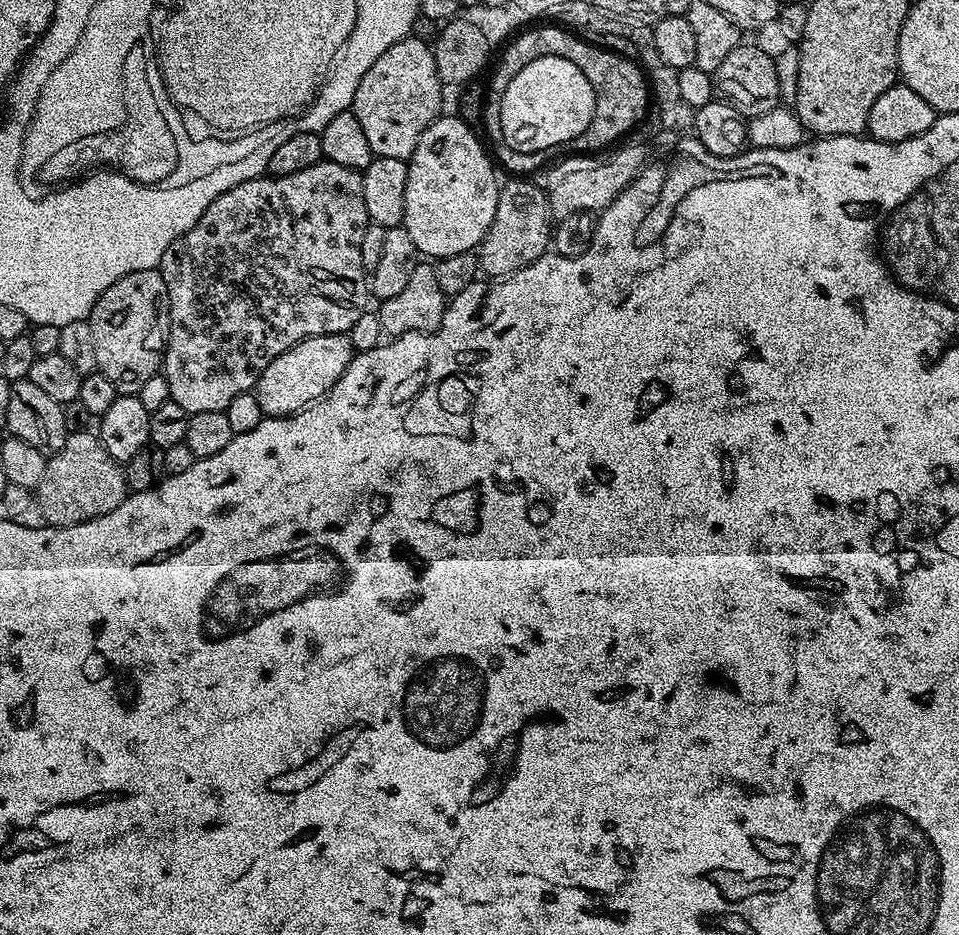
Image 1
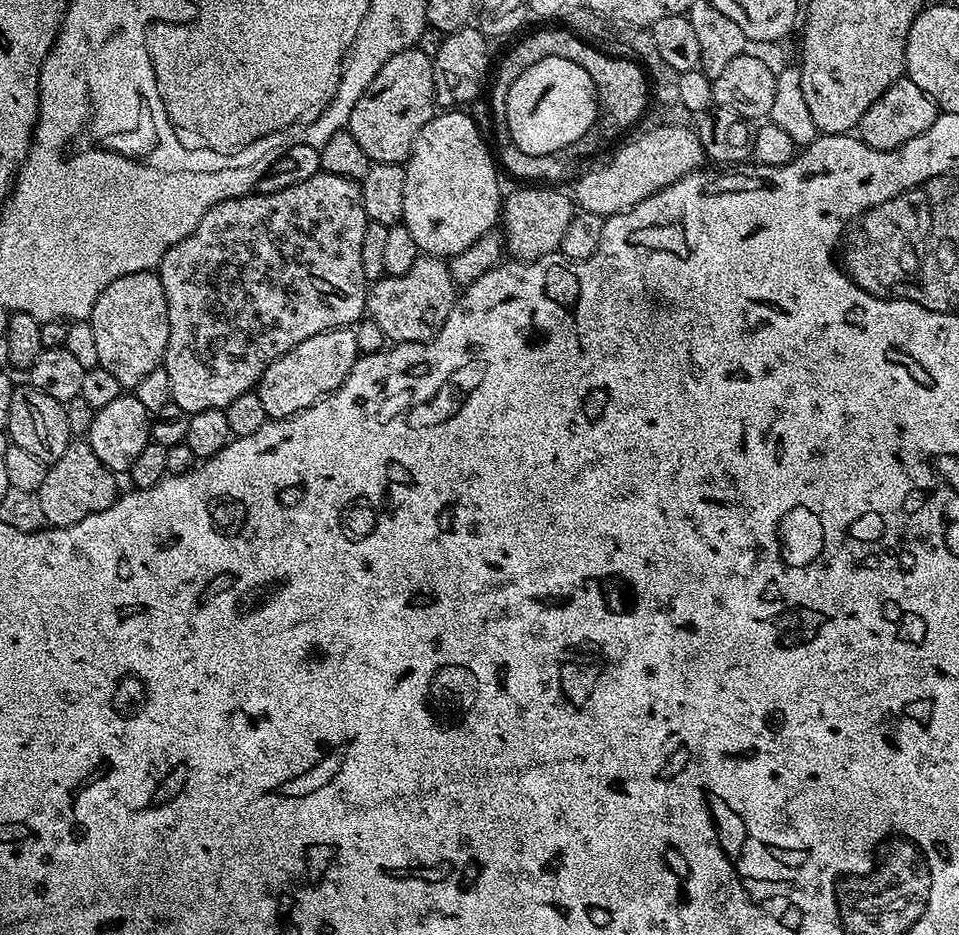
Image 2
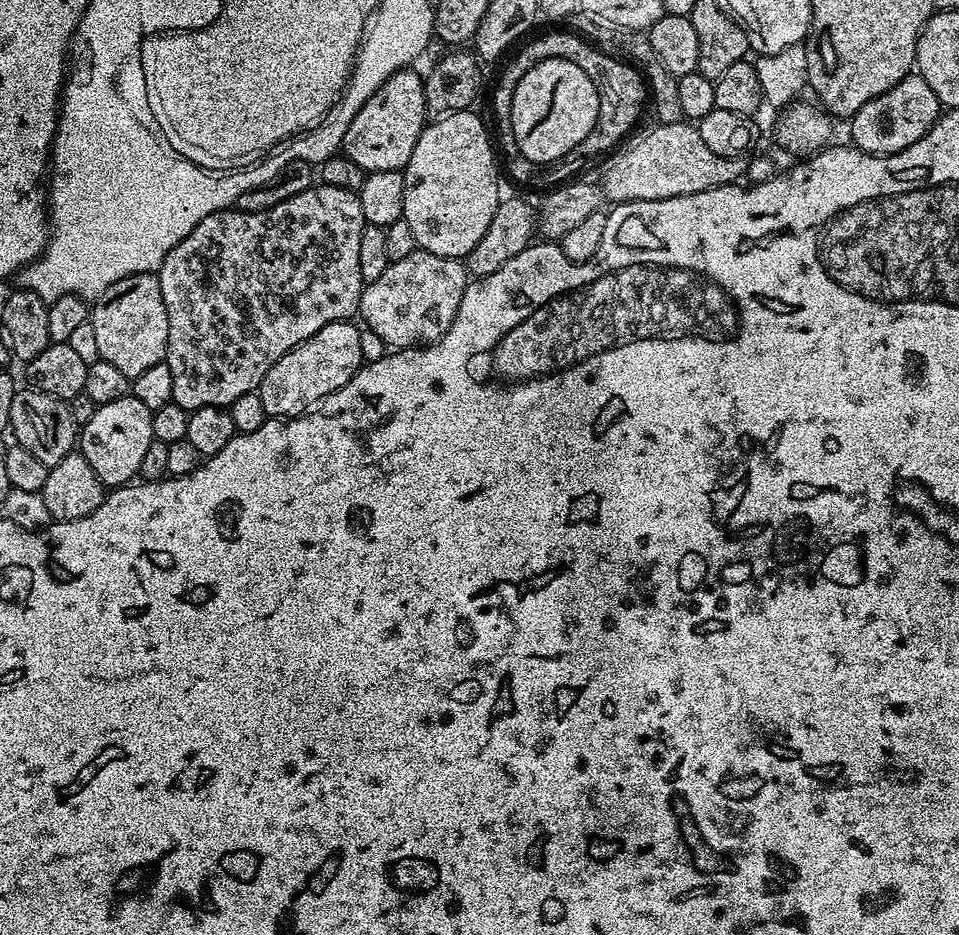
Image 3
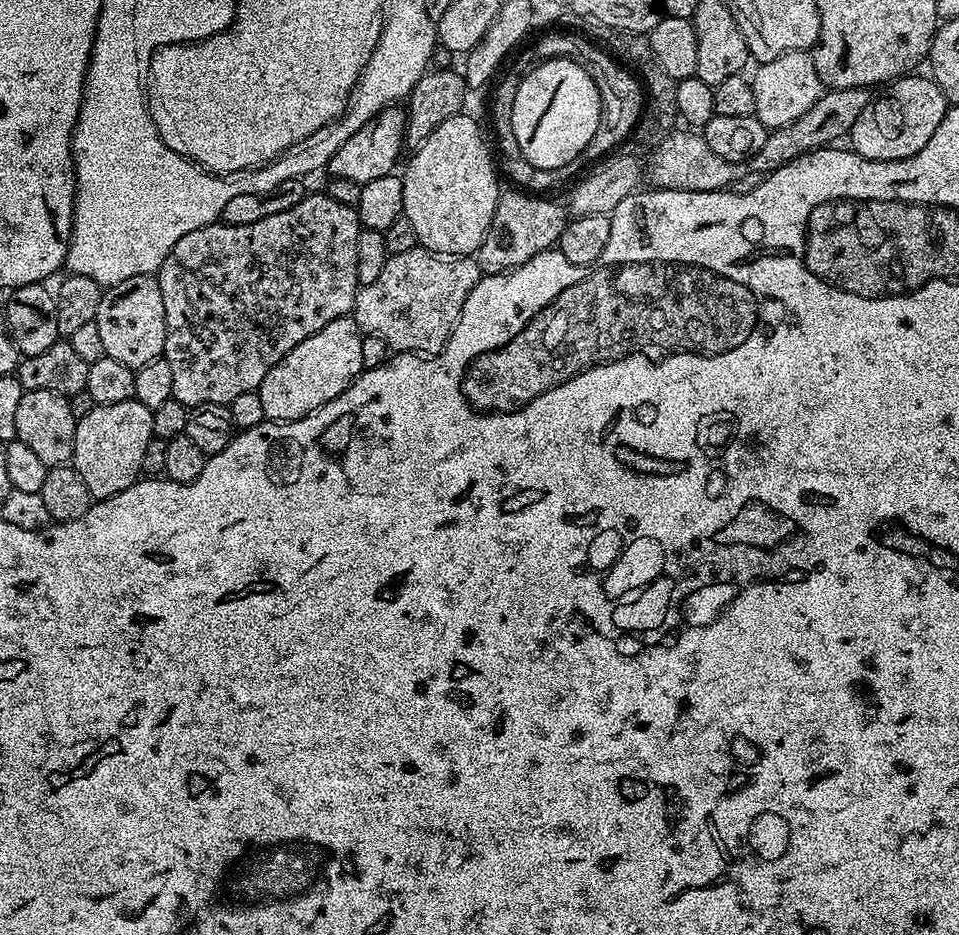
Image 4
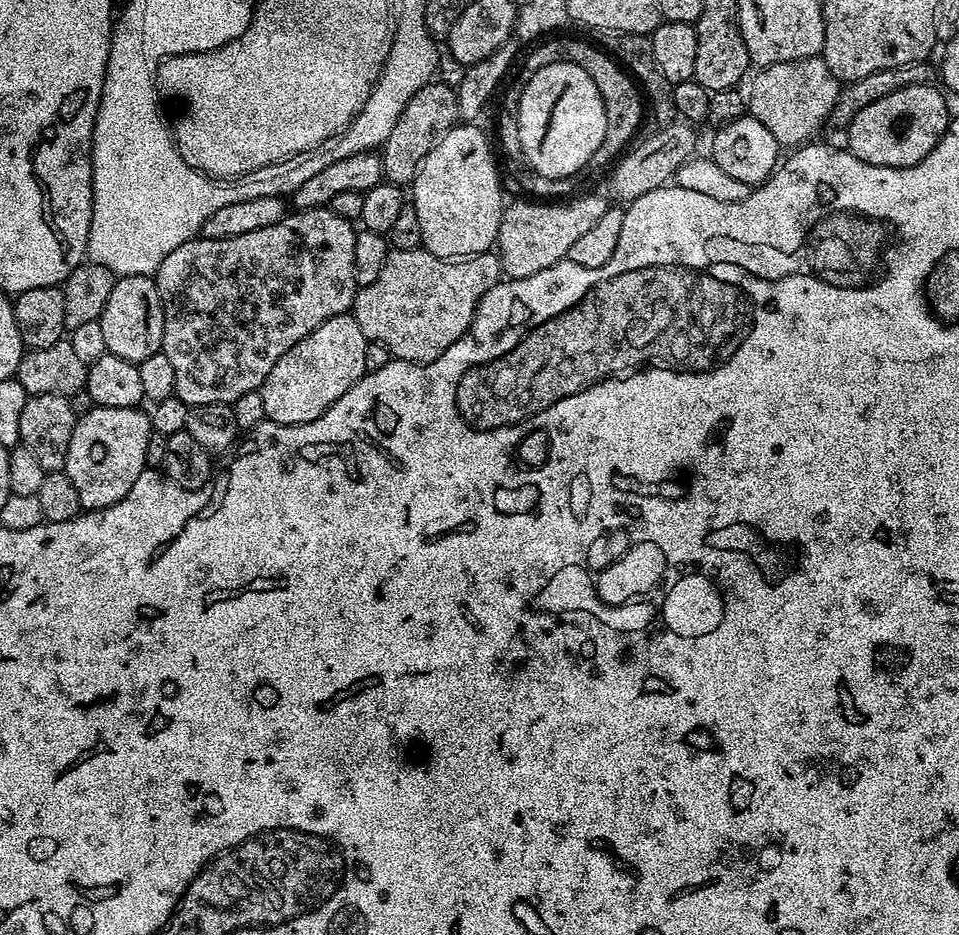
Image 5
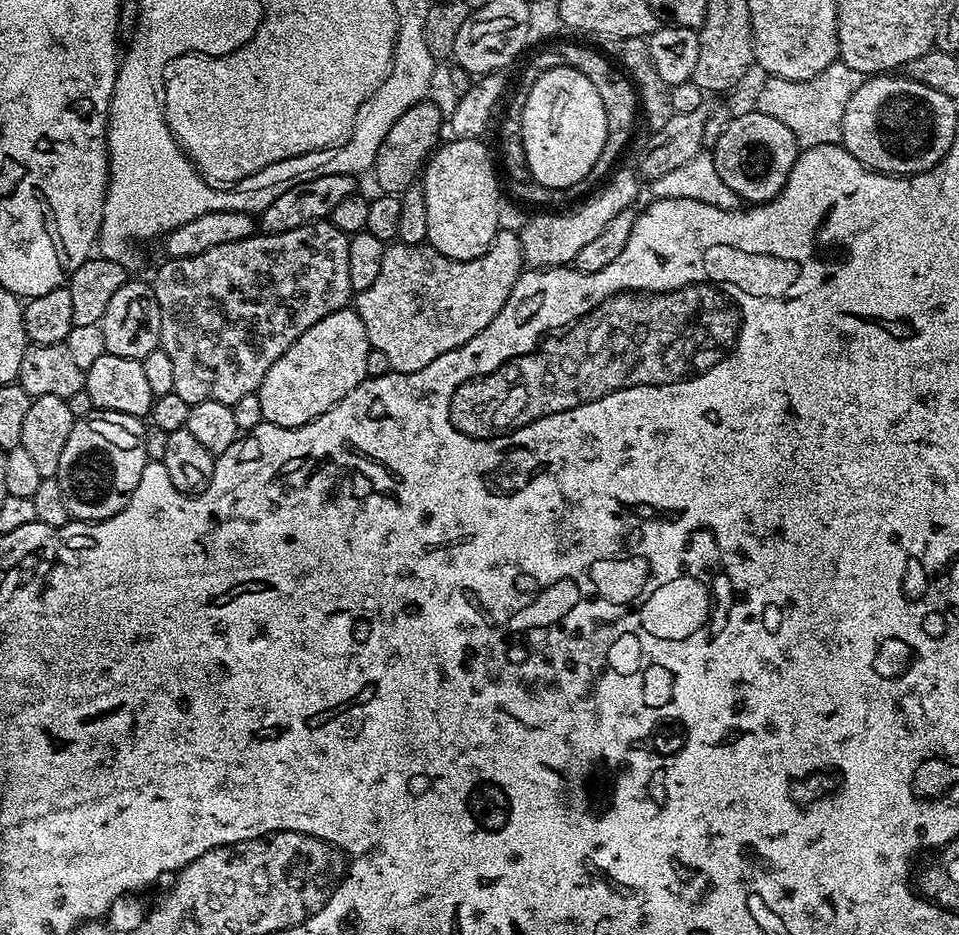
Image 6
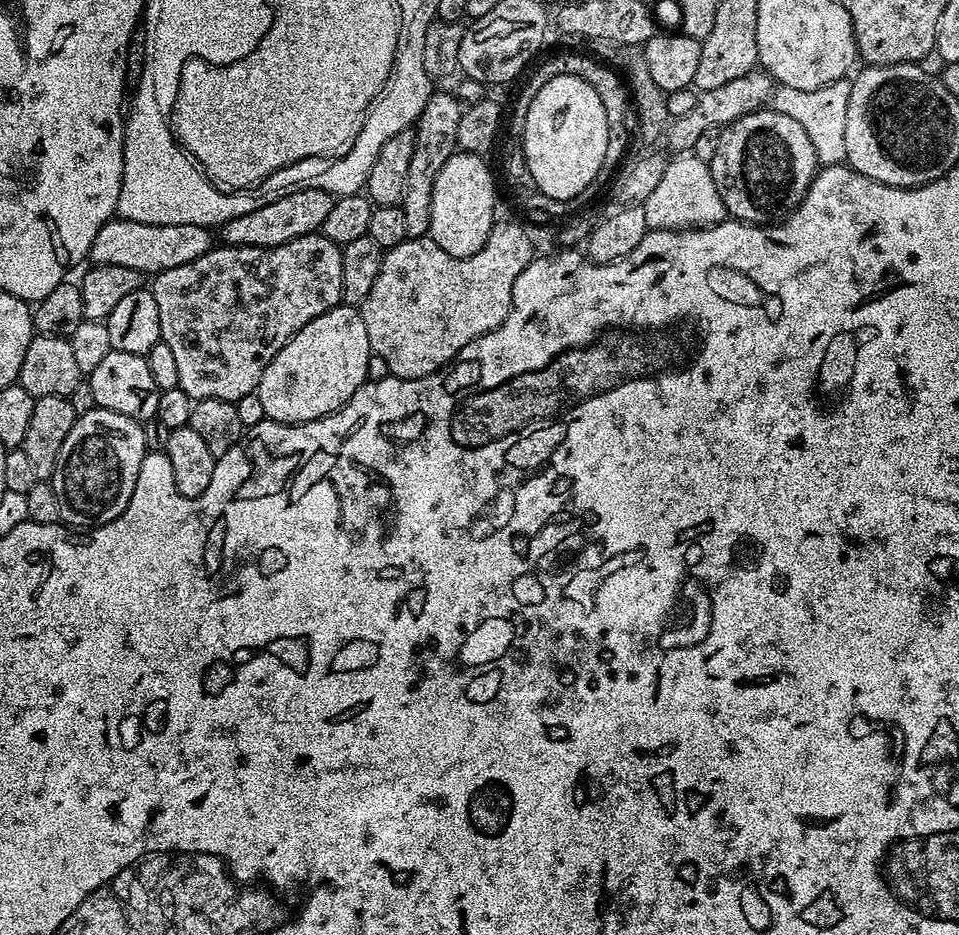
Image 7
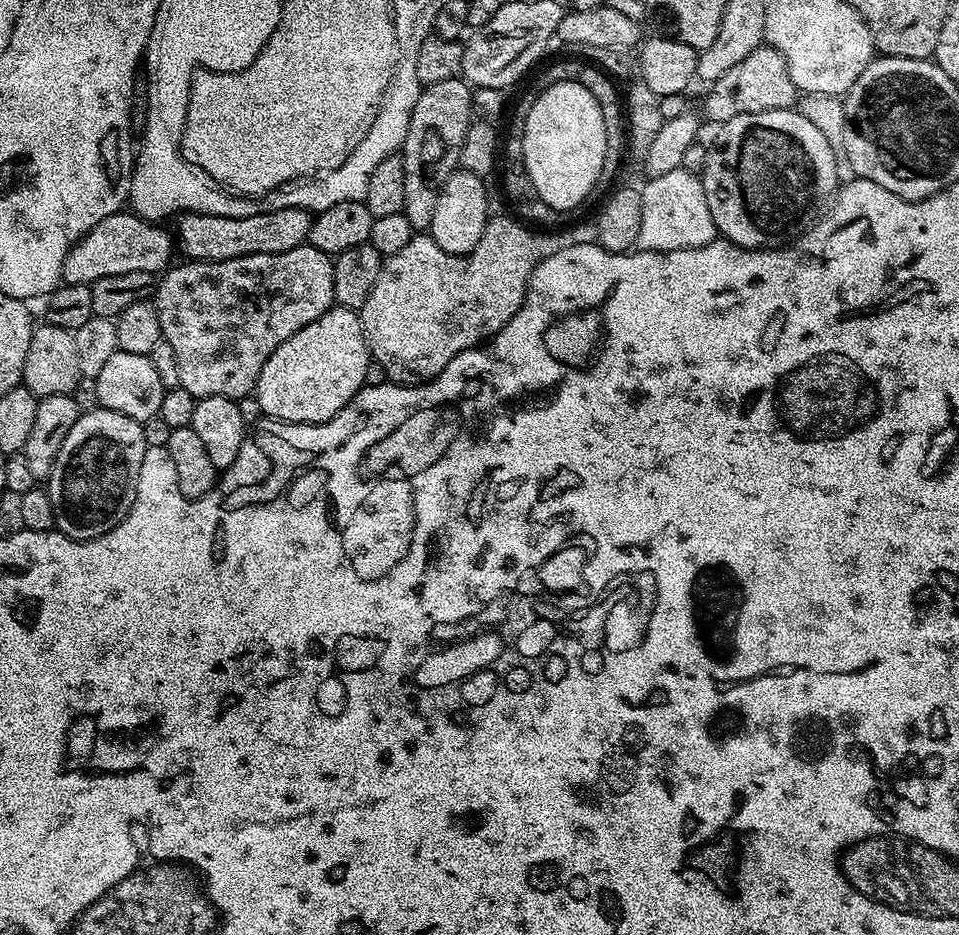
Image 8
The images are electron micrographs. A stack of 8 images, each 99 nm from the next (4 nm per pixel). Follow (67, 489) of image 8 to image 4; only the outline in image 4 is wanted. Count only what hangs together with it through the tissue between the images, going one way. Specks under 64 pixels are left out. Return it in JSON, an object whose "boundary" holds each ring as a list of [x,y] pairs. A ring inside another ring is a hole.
{"boundary":[[[135,398],[117,404],[98,404],[76,422],[71,467],[86,482],[86,490],[96,500],[105,500],[131,484],[141,475],[142,457],[153,440],[152,409]]]}

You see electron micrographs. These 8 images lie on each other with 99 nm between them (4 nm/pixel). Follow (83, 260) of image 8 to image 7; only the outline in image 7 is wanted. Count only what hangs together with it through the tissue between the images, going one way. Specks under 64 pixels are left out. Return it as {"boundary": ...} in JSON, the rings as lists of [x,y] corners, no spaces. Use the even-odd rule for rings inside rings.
{"boundary":[[[113,218],[106,221],[102,230],[98,230],[98,238],[94,238],[92,243],[90,260],[93,265],[130,266],[130,270],[145,274],[165,272],[174,270],[174,266],[194,262],[194,258],[202,258],[202,254],[214,247],[212,235],[213,229],[193,224],[147,224]]]}

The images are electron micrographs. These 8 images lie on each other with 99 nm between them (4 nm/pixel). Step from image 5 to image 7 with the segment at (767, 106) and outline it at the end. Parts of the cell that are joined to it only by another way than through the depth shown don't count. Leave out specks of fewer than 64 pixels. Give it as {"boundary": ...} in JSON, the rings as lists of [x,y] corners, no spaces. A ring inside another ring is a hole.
{"boundary":[[[849,79],[819,87],[818,90],[799,90],[779,85],[772,94],[771,109],[786,114],[806,130],[816,150],[817,161],[828,167],[846,162],[846,109],[849,106],[852,83]]]}

